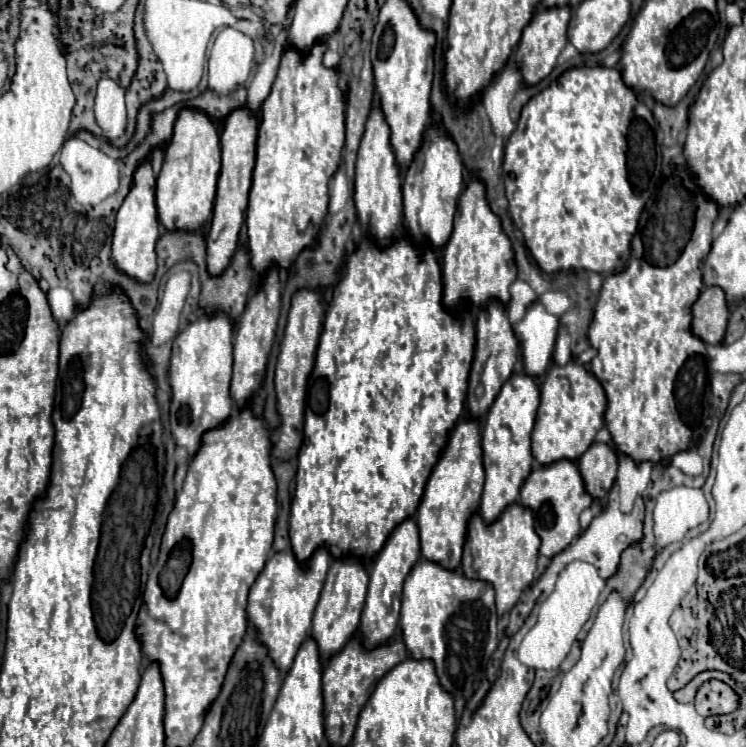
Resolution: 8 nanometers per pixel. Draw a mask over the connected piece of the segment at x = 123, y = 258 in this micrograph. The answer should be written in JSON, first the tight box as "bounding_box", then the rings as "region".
{"bounding_box":[111,159,161,285],"region":[[[147,159],[145,163],[139,165],[139,169],[135,173],[135,183],[133,183],[127,199],[123,201],[121,209],[117,211],[113,245],[111,245],[111,259],[113,259],[115,267],[137,283],[147,285],[149,281],[153,281],[155,269],[157,269],[155,245],[157,245],[159,235],[161,235],[161,227],[159,227],[157,207],[155,207],[155,177],[153,177],[151,163]]]}

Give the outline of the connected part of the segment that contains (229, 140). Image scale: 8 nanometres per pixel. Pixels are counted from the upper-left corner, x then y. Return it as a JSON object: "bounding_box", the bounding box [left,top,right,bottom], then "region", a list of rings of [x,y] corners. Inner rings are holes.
{"bounding_box":[207,109,259,277],"region":[[[237,109],[225,119],[225,125],[221,131],[221,175],[217,185],[215,209],[213,209],[213,217],[207,233],[207,273],[211,277],[219,277],[227,271],[239,247],[239,233],[243,227],[249,191],[253,183],[257,125],[259,125],[257,119],[247,109]]]}

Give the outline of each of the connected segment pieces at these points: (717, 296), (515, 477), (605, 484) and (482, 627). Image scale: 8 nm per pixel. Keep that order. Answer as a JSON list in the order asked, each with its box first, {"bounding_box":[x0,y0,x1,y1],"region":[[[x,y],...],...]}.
[{"bounding_box":[693,287,729,345],"region":[[[703,287],[693,309],[693,335],[707,345],[719,345],[723,341],[723,329],[727,327],[729,311],[725,293],[721,287]]]},{"bounding_box":[481,373,539,523],"region":[[[513,373],[503,385],[499,397],[491,405],[483,423],[483,467],[485,489],[481,497],[481,517],[485,523],[493,523],[509,505],[519,499],[519,491],[525,479],[533,471],[531,455],[531,431],[539,409],[539,389],[529,375]]]},{"bounding_box":[577,443,617,501],"region":[[[593,443],[577,461],[587,493],[597,501],[603,499],[617,477],[617,451],[611,445]]]},{"bounding_box":[399,559,499,707],"region":[[[421,559],[413,567],[403,587],[401,617],[399,617],[403,643],[413,659],[417,661],[429,659],[435,663],[435,673],[439,677],[443,691],[451,693],[451,697],[461,707],[471,699],[471,695],[475,693],[475,687],[481,683],[481,677],[485,677],[489,657],[499,645],[499,637],[497,637],[499,617],[497,617],[493,601],[495,601],[495,593],[493,593],[493,587],[489,587],[489,583],[465,579],[461,571],[445,571],[441,565],[425,561],[425,559]]]}]

